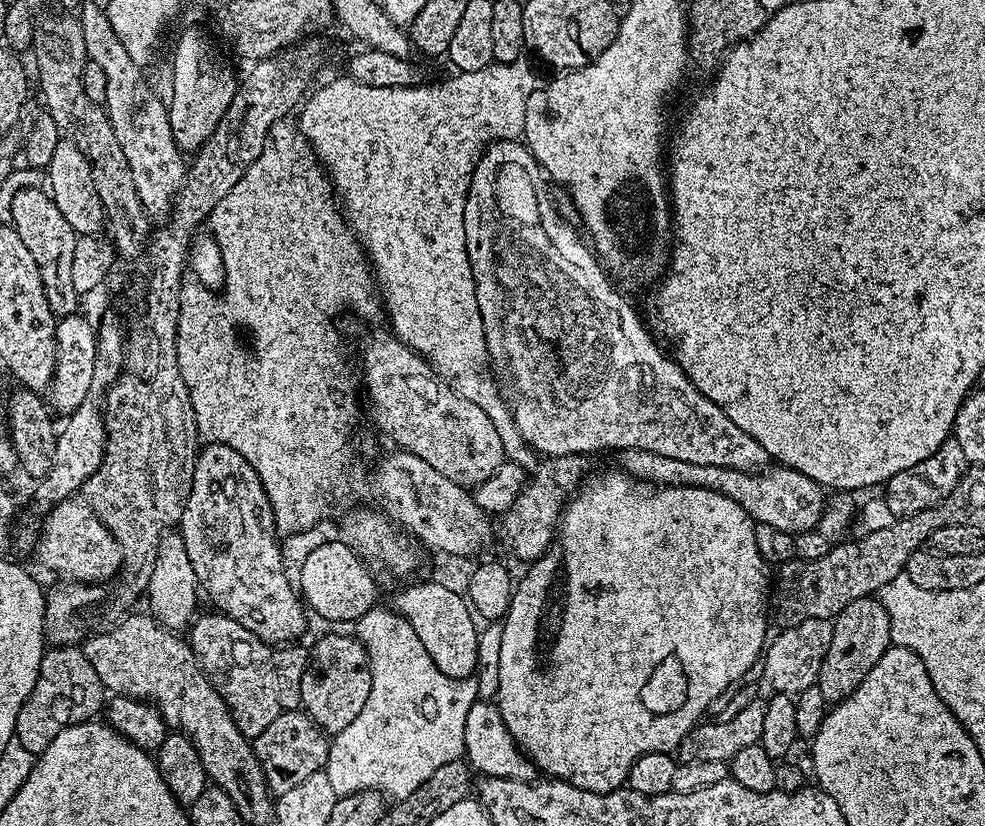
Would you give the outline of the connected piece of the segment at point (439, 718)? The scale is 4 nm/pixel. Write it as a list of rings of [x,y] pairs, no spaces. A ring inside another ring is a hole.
[[[375,606],[370,609],[355,622],[354,632],[368,651],[372,689],[358,718],[354,718],[346,730],[331,737],[326,765],[330,786],[334,786],[337,797],[375,790],[393,801],[405,800],[434,774],[434,770],[465,755],[466,714],[470,714],[470,706],[478,700],[475,679],[459,680],[442,674],[419,641],[410,621],[391,607]]]

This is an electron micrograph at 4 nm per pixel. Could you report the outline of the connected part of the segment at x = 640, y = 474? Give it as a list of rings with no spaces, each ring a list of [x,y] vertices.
[[[623,449],[619,453],[619,467],[627,475],[647,480],[657,486],[698,486],[726,494],[746,510],[757,524],[778,526],[778,530],[790,533],[811,532],[823,518],[826,507],[825,489],[818,482],[806,478],[806,474],[787,466],[772,466],[753,473],[719,468],[718,466],[694,466],[694,462],[678,462],[678,458],[666,458],[650,450]]]

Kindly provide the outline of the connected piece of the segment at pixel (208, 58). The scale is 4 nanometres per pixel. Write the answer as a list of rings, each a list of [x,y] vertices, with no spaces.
[[[188,28],[172,52],[172,101],[167,101],[174,142],[185,154],[195,153],[214,134],[236,93],[238,72],[228,65],[220,48],[200,28]]]

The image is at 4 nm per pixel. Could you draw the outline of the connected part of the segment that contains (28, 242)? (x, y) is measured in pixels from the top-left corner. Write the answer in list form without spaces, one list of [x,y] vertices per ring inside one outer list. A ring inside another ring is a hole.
[[[24,188],[10,198],[9,219],[19,238],[25,243],[26,250],[37,263],[51,312],[58,318],[72,316],[79,311],[80,300],[79,292],[74,290],[74,280],[70,273],[79,235],[60,213],[51,195],[45,189],[42,191],[39,188]]]

